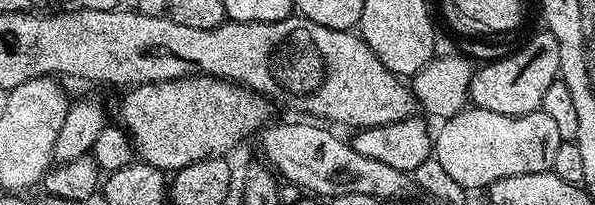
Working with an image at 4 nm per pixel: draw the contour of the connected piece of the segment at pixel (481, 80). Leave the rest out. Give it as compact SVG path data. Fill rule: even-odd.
M540 30L531 41L515 49L515 53L504 60L493 60L474 69L471 78L470 103L481 110L493 110L493 114L509 114L510 116L524 116L530 112L538 112L543 107L545 90L553 86L555 80L560 79L559 71L559 43L552 32Z

